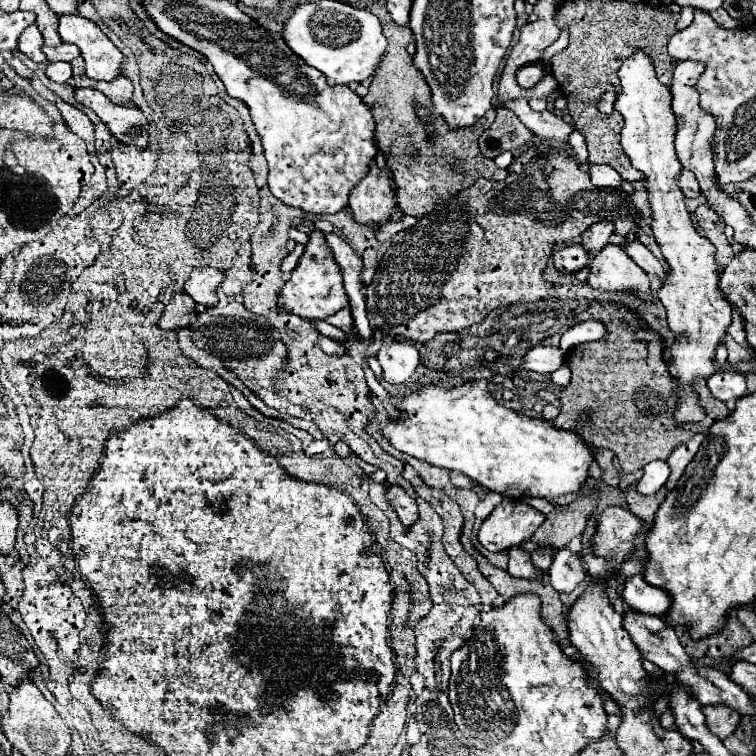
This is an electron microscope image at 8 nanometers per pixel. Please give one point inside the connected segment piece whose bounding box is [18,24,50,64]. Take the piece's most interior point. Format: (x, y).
(31, 42)

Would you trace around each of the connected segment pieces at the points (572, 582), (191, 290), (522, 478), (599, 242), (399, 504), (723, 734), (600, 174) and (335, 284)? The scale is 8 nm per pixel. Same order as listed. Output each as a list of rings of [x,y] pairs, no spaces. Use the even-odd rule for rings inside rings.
[[[564,550],[558,552],[556,560],[552,562],[552,578],[550,584],[558,592],[572,592],[580,582],[584,582],[588,576],[588,570],[584,568],[582,554]]]
[[[202,268],[192,272],[192,276],[188,278],[188,284],[184,286],[184,292],[190,294],[196,300],[196,304],[214,306],[218,304],[216,290],[222,282],[224,282],[224,272],[216,268]]]
[[[472,380],[458,388],[424,386],[418,392],[404,398],[400,406],[400,418],[394,418],[386,428],[384,436],[392,446],[404,454],[420,458],[432,466],[466,474],[470,480],[486,490],[498,492],[504,498],[558,498],[564,494],[576,494],[584,488],[590,478],[590,464],[596,462],[596,446],[588,444],[578,430],[558,428],[548,420],[520,416],[518,412],[498,404],[490,392],[486,380]]]
[[[610,222],[594,224],[592,228],[588,228],[588,232],[584,232],[584,236],[582,236],[582,248],[588,254],[590,252],[598,254],[610,242],[610,236],[612,236],[612,224]]]
[[[390,484],[388,486],[386,500],[396,510],[398,518],[400,518],[400,522],[404,526],[410,526],[410,524],[414,524],[418,520],[418,506],[416,506],[416,502],[398,484]]]
[[[704,706],[702,708],[706,714],[706,726],[708,730],[718,736],[720,740],[726,740],[738,726],[740,722],[740,714],[732,712],[732,708],[728,706]]]
[[[590,164],[590,176],[592,176],[592,184],[604,188],[604,186],[610,186],[610,188],[618,188],[622,184],[622,176],[608,164],[604,166],[596,166],[596,164]]]
[[[308,216],[304,217],[302,225],[312,226],[310,242],[308,242],[302,258],[298,260],[296,268],[292,270],[290,280],[280,290],[280,306],[286,312],[292,312],[304,320],[326,320],[328,316],[332,316],[338,310],[342,310],[344,306],[348,306],[348,296],[346,296],[346,288],[344,288],[344,280],[342,280],[342,268],[336,262],[332,248],[326,244],[324,234],[314,226]]]

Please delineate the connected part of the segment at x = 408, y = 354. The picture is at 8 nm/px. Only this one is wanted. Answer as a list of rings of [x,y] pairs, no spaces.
[[[394,340],[390,346],[382,346],[376,358],[384,370],[384,380],[396,386],[406,384],[420,364],[416,346],[404,340]]]

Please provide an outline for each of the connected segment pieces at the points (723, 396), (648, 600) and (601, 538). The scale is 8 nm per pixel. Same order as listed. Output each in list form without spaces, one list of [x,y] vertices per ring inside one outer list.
[[[718,370],[714,376],[708,378],[708,388],[722,402],[738,400],[746,394],[746,378],[742,372]]]
[[[636,574],[630,580],[626,580],[622,598],[632,610],[650,616],[664,618],[672,608],[672,596],[664,588],[648,584],[642,574]]]
[[[608,506],[600,520],[594,536],[594,554],[620,564],[634,552],[634,538],[642,530],[642,520],[630,510],[620,506]]]

